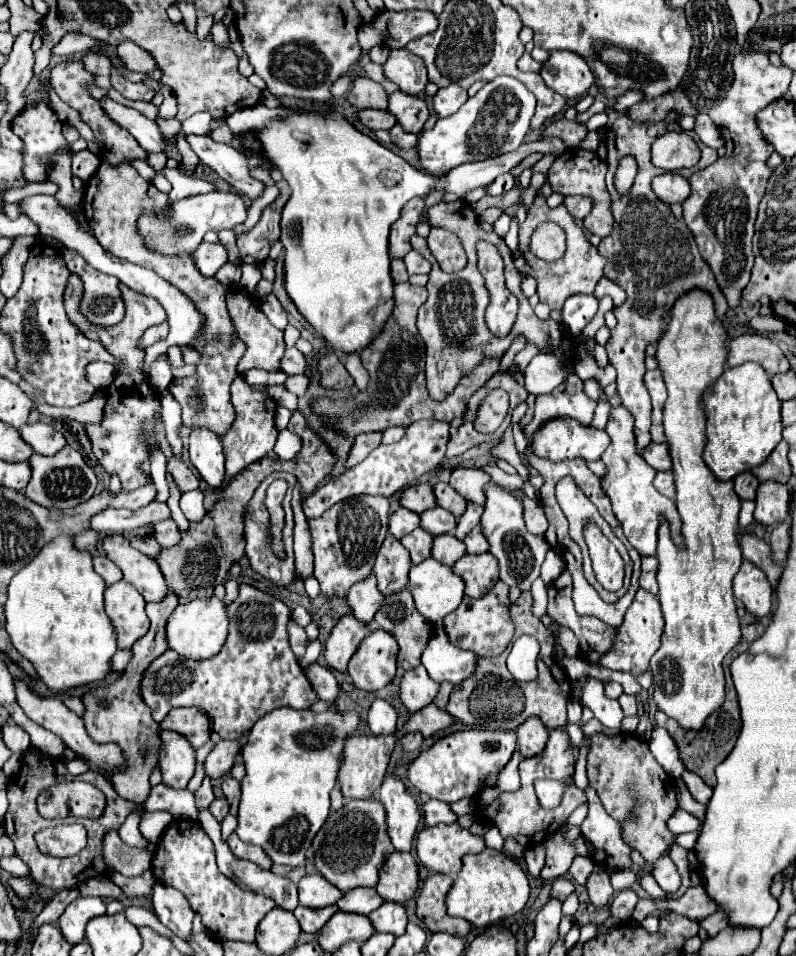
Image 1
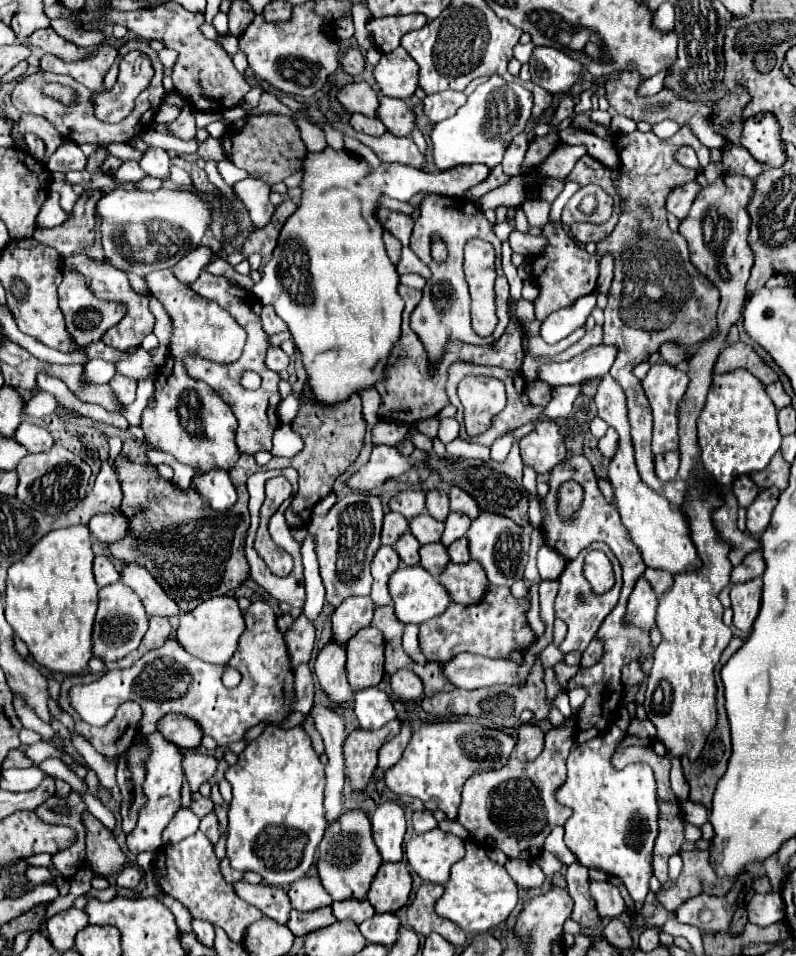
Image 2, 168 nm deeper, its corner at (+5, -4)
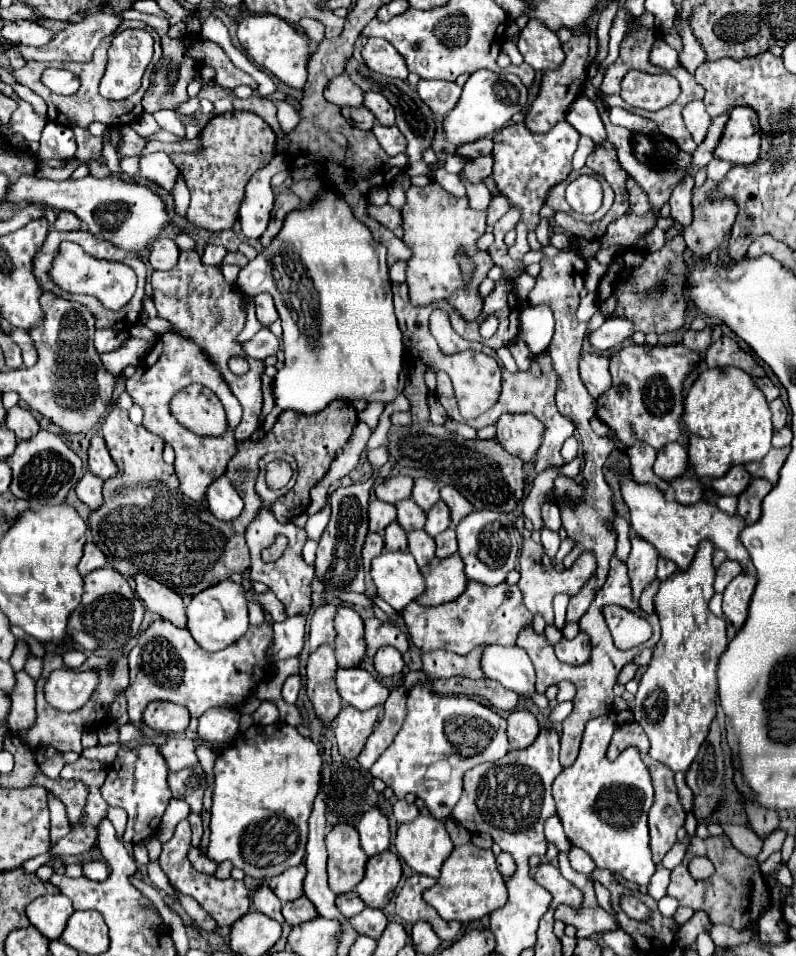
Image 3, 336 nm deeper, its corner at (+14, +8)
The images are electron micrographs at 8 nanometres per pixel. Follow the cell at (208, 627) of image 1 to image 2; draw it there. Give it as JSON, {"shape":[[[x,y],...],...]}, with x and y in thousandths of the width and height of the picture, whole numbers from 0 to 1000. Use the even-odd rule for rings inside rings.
{"shape":[[[271,623],[251,634],[244,636],[244,640],[236,640],[226,646],[226,657],[221,661],[221,669],[246,688],[264,692],[264,695],[286,695],[286,690],[294,686],[299,678],[299,667],[307,661],[307,649],[304,638],[299,634],[299,628],[294,623]]]}

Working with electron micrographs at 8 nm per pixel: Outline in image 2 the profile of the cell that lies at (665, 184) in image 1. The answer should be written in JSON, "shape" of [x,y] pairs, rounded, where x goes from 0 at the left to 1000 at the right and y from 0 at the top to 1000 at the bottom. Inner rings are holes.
{"shape":[[[872,188],[872,190],[864,190],[864,192],[844,199],[842,205],[839,205],[839,211],[837,211],[839,222],[844,222],[852,230],[859,230],[864,226],[864,220],[869,215],[869,211],[874,209],[879,197],[882,195]]]}

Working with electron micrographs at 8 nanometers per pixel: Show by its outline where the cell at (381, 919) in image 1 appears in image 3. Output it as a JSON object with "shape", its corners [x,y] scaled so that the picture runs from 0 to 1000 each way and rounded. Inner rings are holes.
{"shape":[[[459,950],[448,958],[438,960],[438,967],[448,973],[448,977],[459,977],[459,979],[466,979],[474,983],[486,969],[486,960],[474,950]]]}

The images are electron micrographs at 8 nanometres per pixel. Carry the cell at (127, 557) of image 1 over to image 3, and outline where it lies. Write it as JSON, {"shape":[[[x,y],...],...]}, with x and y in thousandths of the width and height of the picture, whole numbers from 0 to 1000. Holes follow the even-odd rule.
{"shape":[[[167,600],[167,609],[170,621],[190,640],[217,651],[220,655],[232,657],[232,632],[222,619],[207,615],[205,611],[190,607],[182,600]]]}

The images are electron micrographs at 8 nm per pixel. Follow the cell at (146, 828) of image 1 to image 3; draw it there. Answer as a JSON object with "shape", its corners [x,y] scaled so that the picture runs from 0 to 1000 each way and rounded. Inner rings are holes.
{"shape":[[[155,757],[149,759],[149,787],[144,797],[137,803],[134,816],[127,824],[129,835],[137,843],[149,843],[160,849],[160,868],[155,872],[155,881],[172,883],[185,877],[190,877],[202,860],[202,854],[215,837],[215,826],[210,822],[210,810],[212,803],[207,799],[207,793],[202,791],[202,785],[197,778],[175,778],[170,782],[162,782],[167,774],[177,774],[180,766],[172,757]]]}

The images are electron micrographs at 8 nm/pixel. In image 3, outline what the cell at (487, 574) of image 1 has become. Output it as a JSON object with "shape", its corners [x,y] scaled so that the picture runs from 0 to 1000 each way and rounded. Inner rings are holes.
{"shape":[[[574,579],[564,584],[544,584],[534,594],[529,594],[529,600],[534,605],[534,623],[524,628],[526,632],[574,628],[574,623],[587,615],[584,590]]]}

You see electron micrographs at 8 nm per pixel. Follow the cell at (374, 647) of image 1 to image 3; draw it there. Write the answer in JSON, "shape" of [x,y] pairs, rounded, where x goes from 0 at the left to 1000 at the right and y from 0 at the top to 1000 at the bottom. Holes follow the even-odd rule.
{"shape":[[[441,634],[426,636],[421,644],[421,686],[428,699],[454,697],[459,690],[459,669],[456,669],[456,646]]]}

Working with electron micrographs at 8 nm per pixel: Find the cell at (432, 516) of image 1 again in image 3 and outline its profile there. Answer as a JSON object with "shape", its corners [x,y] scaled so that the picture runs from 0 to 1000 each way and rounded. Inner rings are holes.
{"shape":[[[504,523],[496,527],[499,531],[499,546],[511,554],[529,554],[534,550],[534,536],[529,531],[524,531],[524,527],[519,527],[519,523]]]}

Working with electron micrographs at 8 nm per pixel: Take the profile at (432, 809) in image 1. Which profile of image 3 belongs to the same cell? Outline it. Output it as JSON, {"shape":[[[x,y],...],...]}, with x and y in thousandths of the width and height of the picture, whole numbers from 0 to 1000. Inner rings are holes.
{"shape":[[[499,837],[494,841],[494,851],[496,851],[496,858],[501,862],[506,860],[516,860],[526,854],[526,845],[519,841],[519,839],[511,839],[511,837]]]}

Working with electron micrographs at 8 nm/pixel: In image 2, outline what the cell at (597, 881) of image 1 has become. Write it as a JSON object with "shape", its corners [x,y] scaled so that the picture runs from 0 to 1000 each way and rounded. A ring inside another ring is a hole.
{"shape":[[[744,923],[741,925],[741,933],[749,941],[751,948],[751,956],[756,960],[771,960],[779,958],[781,954],[789,954],[776,929],[766,923]]]}

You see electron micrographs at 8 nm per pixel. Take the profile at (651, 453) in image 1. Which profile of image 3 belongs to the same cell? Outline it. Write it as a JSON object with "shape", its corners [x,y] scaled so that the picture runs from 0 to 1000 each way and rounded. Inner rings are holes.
{"shape":[[[843,462],[835,469],[825,471],[825,481],[823,481],[823,496],[833,502],[845,502],[856,496],[861,496],[863,487],[863,471],[853,462]]]}

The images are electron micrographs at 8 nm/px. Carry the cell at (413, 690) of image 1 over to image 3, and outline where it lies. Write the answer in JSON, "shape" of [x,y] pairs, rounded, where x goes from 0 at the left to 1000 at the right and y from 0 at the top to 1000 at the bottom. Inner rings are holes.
{"shape":[[[494,676],[479,678],[469,690],[471,690],[471,701],[479,707],[499,707],[506,703],[506,697],[509,697],[506,686]]]}

